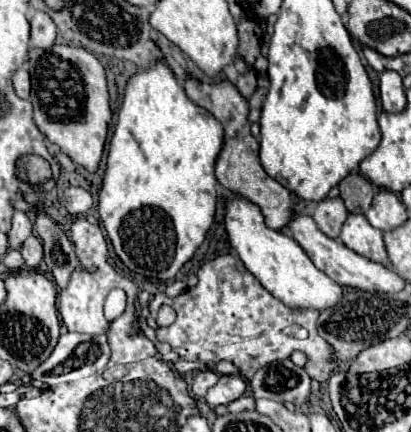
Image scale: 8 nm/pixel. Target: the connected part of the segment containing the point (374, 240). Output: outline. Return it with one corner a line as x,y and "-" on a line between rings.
349,214
339,238
353,252
391,268
385,242
383,242
383,232
375,230
363,214

